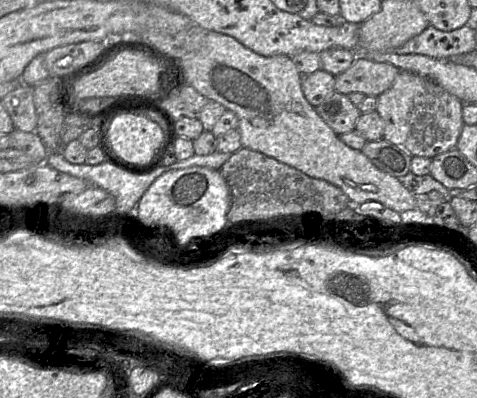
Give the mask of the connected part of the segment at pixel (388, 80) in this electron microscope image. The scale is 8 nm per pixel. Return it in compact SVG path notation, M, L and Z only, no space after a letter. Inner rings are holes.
M356 57L346 71L335 76L335 91L345 95L360 92L378 97L392 85L399 71L389 62Z

